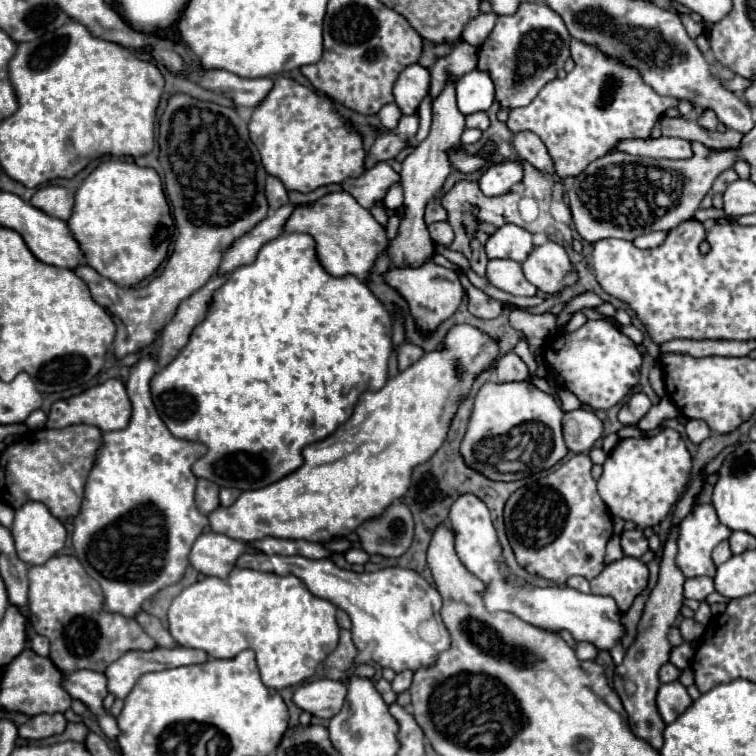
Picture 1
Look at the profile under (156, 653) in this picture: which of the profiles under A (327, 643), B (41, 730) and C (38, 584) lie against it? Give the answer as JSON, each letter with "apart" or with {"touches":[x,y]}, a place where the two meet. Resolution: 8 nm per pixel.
{"A":{"touches":[194,648]},"B":"apart","C":{"touches":[128,651]}}

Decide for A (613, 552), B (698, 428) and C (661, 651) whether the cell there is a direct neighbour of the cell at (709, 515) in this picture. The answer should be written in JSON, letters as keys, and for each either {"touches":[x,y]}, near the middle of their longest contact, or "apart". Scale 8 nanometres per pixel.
{"A":"apart","B":"apart","C":{"touches":[676,554]}}

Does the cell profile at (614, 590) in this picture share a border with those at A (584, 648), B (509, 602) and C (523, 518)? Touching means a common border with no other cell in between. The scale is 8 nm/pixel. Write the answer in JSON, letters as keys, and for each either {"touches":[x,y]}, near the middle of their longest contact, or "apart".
{"A":"apart","B":{"touches":[611,597]},"C":{"touches":[598,573]}}

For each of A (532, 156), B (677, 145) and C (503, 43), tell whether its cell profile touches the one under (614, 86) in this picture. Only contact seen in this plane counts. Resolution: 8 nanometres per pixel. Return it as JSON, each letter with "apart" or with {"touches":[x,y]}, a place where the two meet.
{"A":{"touches":[543,143]},"B":{"touches":[631,138]},"C":{"touches":[535,96]}}

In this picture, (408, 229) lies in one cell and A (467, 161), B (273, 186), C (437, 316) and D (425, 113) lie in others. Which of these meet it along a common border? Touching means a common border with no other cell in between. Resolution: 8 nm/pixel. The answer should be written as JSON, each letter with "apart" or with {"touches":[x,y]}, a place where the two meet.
{"A":{"touches":[448,156]},"B":"apart","C":{"touches":[410,266]},"D":{"touches":[430,125]}}

